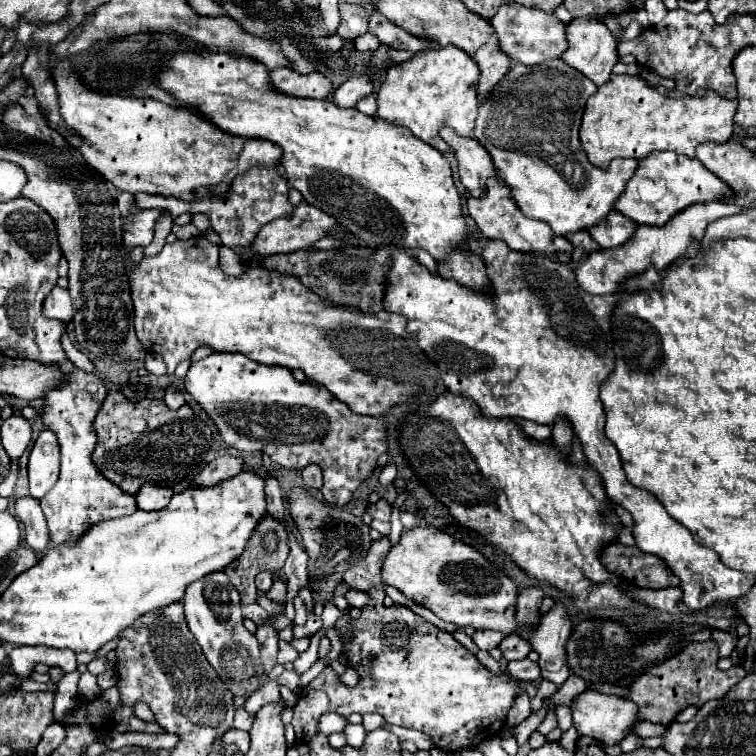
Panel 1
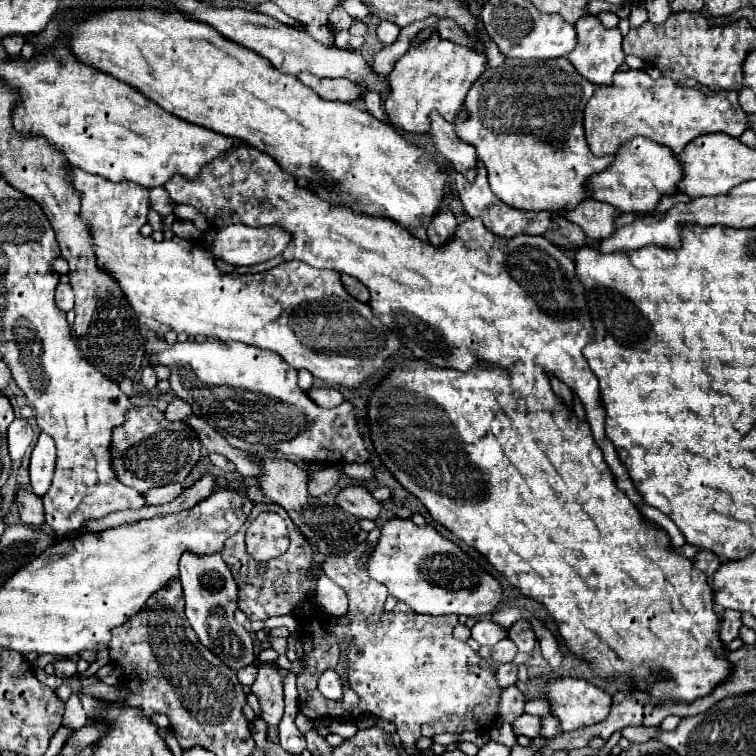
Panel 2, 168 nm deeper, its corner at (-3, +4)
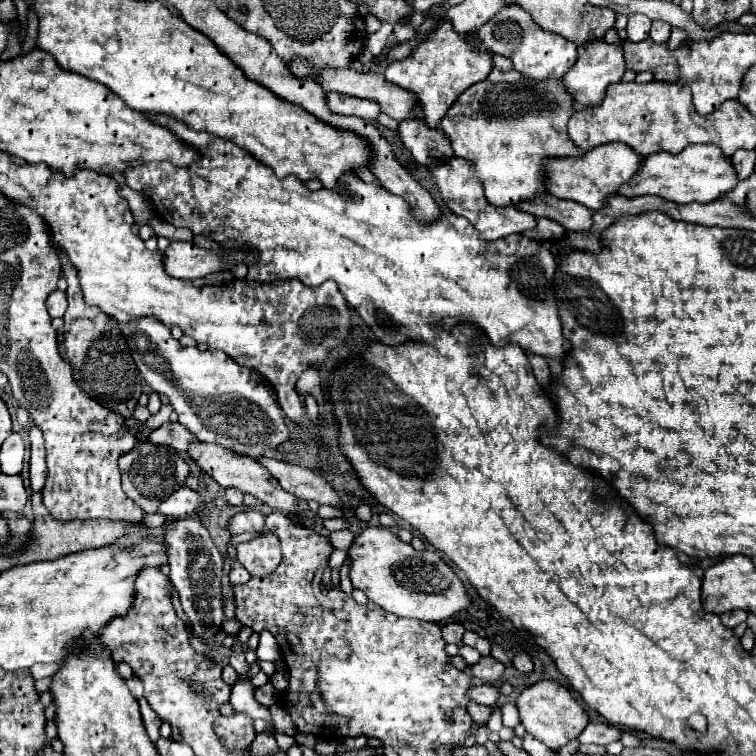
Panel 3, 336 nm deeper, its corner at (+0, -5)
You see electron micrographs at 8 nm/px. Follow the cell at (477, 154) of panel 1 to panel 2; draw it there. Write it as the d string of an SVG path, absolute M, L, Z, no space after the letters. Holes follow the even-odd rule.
M432 112L430 118L432 118L430 136L432 136L436 148L444 154L444 158L448 158L452 162L456 172L464 174L468 178L468 182L474 182L476 166L478 166L478 154L476 154L474 146L460 140L454 126L450 122L446 122L438 112Z

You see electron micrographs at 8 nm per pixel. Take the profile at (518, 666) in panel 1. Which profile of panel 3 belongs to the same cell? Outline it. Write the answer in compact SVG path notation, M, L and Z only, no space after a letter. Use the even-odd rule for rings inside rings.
M475 685L475 687L471 687L469 691L467 691L467 697L471 699L471 701L475 701L475 703L483 703L483 705L495 705L497 703L497 699L501 697L501 693L499 693L499 689L497 687L493 687L493 685Z

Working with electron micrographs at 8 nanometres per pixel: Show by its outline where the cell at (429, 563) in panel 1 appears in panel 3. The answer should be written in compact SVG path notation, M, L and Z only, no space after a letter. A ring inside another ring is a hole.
M365 527L359 535L355 535L347 557L351 561L349 579L353 587L363 591L369 601L379 605L383 611L397 617L445 623L471 603L459 577L435 551L417 555L411 545L399 541L399 537L385 527Z

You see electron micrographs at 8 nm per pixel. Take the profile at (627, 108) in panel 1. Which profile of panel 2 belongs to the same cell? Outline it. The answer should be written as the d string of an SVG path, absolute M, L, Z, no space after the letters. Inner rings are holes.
M628 70L628 72L616 72L614 82L610 86L600 84L596 86L596 92L588 100L584 108L584 130L586 130L586 140L594 156L608 156L616 154L622 144L636 136L650 138L652 142L668 146L674 154L680 154L682 148L686 148L688 142L702 134L710 132L724 132L728 136L740 138L740 134L748 128L748 116L742 112L738 104L738 92L734 90L718 90L713 92L708 88L692 88L686 86L686 82L674 82L670 78L658 78L652 80L644 70Z

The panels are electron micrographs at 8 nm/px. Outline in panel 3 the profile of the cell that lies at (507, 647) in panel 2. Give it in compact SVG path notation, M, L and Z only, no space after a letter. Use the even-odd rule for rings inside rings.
M487 655L487 657L481 657L481 661L471 667L471 675L483 683L495 683L503 675L503 669L505 665L501 661Z

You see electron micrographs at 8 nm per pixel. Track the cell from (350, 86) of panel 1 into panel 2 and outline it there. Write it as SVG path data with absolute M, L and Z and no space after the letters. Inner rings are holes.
M430 16L430 18L422 20L422 22L414 22L414 24L406 26L406 28L402 28L402 32L400 32L400 36L398 36L398 40L396 40L394 44L384 46L378 54L374 54L372 72L378 74L380 78L386 78L386 76L392 72L394 62L408 52L408 44L410 44L412 36L414 36L416 32L420 32L422 28L434 28L436 24L438 24L438 18L436 18L436 16Z

